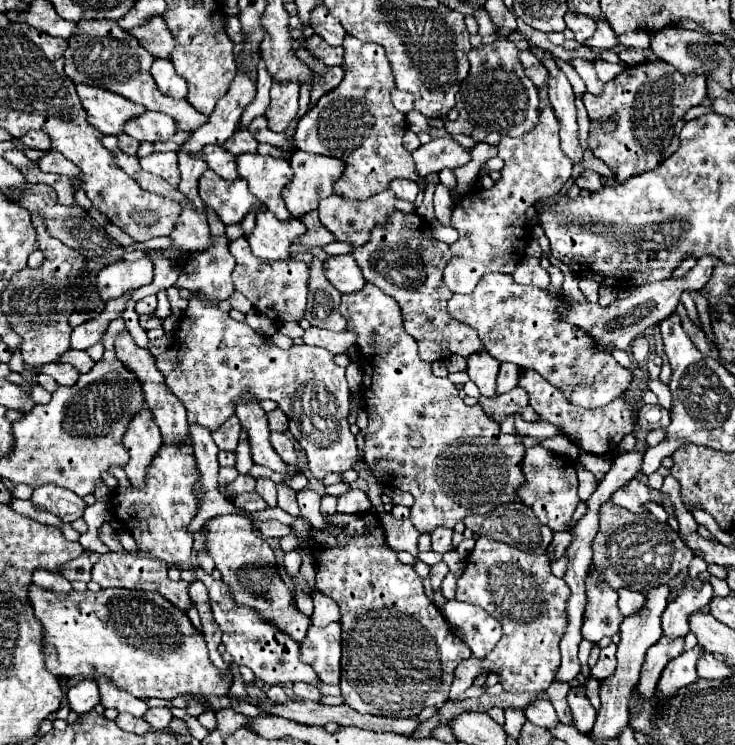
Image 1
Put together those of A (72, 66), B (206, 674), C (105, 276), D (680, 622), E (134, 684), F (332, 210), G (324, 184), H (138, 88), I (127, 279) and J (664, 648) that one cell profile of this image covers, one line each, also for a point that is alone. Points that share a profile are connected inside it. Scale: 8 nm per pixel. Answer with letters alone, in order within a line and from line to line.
A H
B E
C I
D
F
G
J

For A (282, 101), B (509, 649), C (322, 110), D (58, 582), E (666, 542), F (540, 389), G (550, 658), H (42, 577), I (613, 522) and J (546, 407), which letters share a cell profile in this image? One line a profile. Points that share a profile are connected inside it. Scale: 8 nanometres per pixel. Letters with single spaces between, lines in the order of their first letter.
A
B G
C
D H
E I
F J

